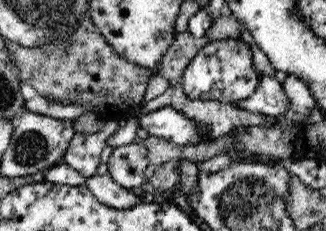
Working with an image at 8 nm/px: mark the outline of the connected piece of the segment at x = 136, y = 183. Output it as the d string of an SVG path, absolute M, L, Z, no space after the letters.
M134 142L128 147L118 147L109 157L109 173L126 188L139 187L146 182L146 167L150 163L148 148L144 143Z

